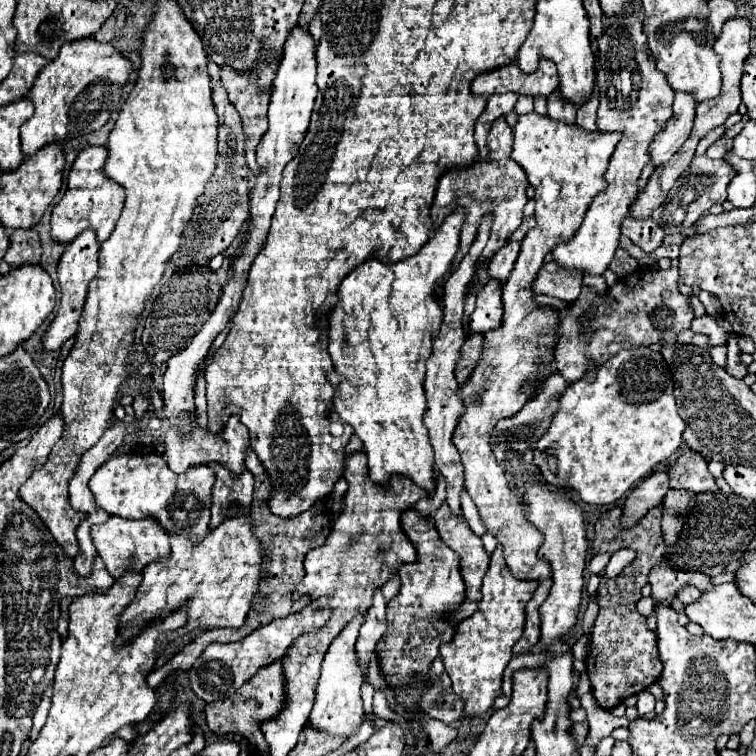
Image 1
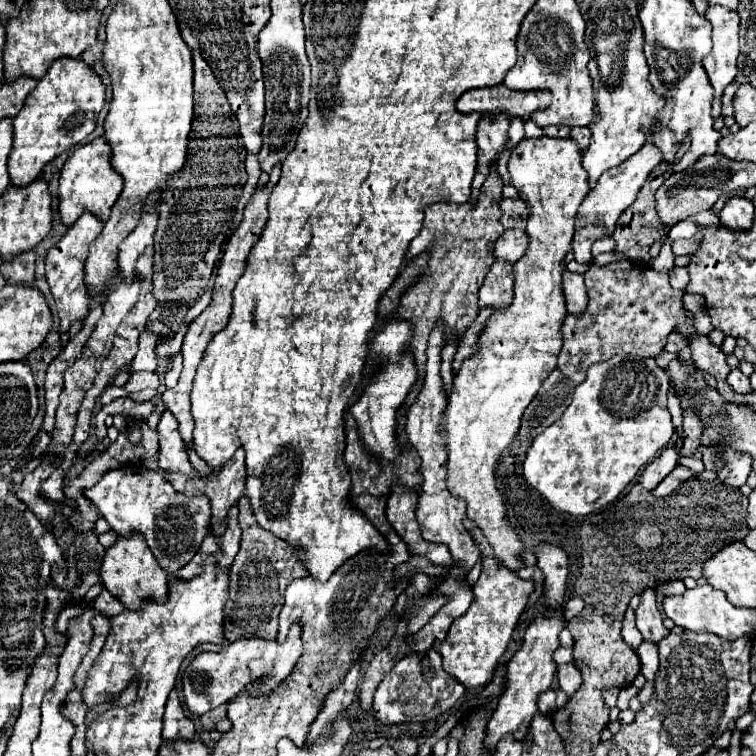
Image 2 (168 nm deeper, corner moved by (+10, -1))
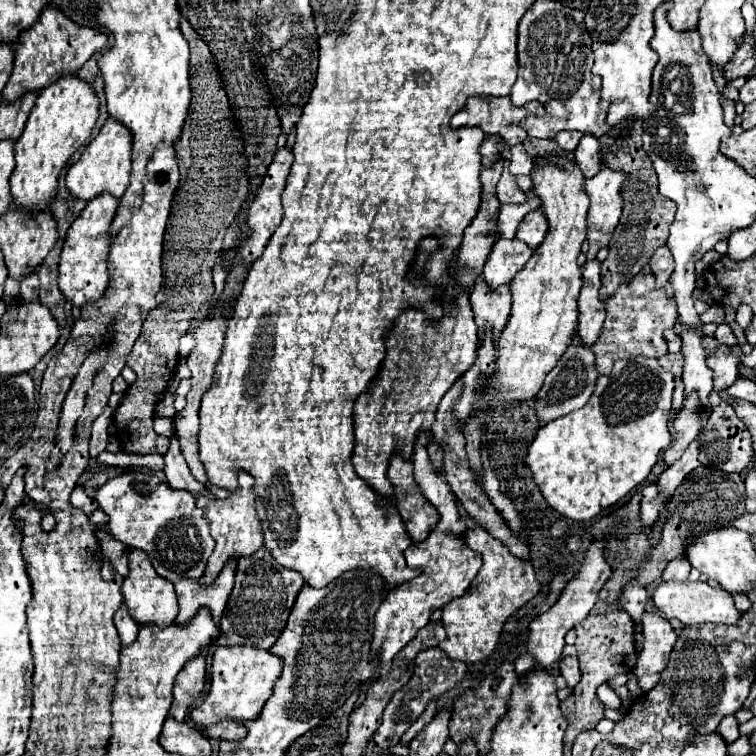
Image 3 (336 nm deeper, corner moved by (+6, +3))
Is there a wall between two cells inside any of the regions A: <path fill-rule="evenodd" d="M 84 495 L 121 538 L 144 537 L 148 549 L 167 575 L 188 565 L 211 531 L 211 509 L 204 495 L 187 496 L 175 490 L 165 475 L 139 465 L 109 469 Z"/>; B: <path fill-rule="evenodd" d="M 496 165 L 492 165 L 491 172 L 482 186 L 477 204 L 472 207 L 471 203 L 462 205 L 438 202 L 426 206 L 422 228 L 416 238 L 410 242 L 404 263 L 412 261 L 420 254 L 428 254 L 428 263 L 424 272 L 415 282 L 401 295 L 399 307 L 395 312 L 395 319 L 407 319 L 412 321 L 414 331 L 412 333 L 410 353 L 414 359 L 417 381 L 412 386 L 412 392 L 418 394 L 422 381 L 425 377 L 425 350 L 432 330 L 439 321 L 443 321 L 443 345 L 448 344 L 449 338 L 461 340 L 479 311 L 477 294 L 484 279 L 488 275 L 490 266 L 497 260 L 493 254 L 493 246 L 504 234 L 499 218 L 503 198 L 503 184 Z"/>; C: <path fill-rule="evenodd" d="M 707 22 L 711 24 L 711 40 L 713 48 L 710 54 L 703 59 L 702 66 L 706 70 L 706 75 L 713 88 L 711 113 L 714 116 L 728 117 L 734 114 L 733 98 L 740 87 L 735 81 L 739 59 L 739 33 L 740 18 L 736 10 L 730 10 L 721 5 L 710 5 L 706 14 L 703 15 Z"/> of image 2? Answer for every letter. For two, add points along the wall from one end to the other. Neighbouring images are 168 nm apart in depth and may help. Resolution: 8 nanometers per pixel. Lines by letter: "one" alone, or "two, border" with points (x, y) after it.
A: one
B: one
C: two, border (734, 80), (721, 93), (719, 100), (721, 115)

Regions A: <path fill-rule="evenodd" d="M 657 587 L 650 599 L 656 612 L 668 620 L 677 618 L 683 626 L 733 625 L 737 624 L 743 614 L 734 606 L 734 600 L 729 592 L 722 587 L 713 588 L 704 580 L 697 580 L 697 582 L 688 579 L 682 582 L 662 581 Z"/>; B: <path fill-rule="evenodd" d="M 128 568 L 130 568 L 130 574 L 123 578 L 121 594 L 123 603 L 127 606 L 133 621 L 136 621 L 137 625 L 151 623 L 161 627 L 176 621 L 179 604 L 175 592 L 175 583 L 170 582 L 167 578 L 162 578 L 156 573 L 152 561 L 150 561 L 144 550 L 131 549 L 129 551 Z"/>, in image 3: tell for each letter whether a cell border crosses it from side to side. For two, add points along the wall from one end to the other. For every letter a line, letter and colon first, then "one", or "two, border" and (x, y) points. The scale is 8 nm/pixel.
A: one
B: one

